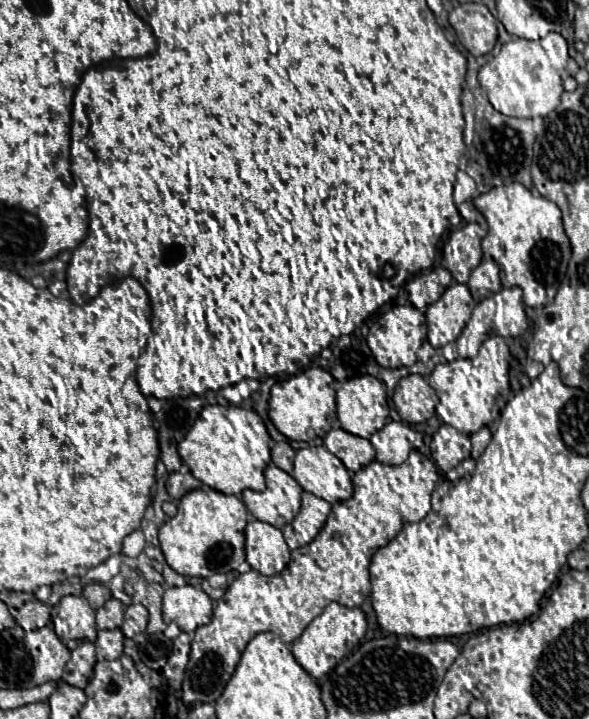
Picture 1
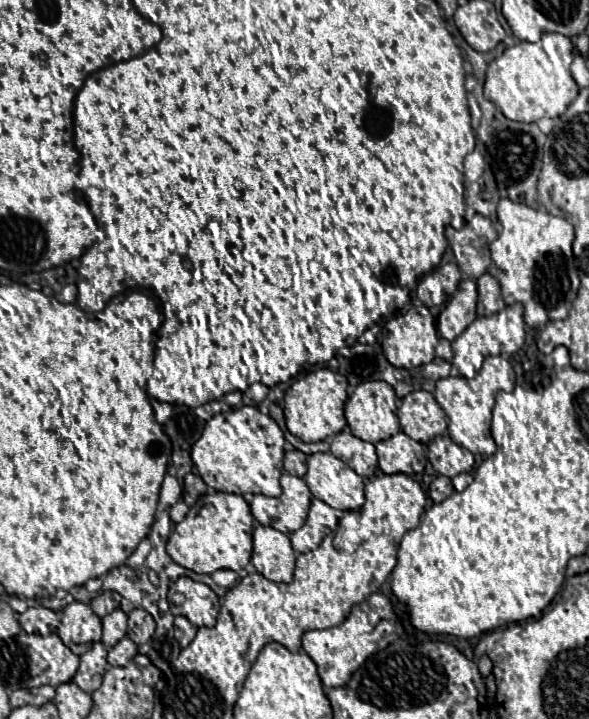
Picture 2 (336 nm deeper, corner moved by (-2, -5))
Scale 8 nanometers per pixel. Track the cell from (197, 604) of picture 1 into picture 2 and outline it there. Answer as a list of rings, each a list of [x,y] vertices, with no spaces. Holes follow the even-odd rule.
[[[179,577],[175,581],[175,591],[185,597],[181,605],[171,605],[173,615],[187,617],[195,627],[213,627],[219,615],[219,597],[205,583],[193,581],[189,577]]]

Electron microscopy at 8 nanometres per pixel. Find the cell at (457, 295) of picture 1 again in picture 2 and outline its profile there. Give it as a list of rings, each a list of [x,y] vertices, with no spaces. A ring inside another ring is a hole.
[[[463,279],[457,291],[447,299],[443,311],[437,319],[437,329],[443,339],[453,341],[459,337],[473,321],[477,307],[477,285],[473,279]]]

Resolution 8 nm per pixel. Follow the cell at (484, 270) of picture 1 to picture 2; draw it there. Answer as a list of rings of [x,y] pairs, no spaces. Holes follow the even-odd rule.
[[[489,273],[481,275],[477,279],[478,301],[476,312],[478,316],[486,316],[505,309],[505,303],[501,299],[501,287],[495,277]]]

